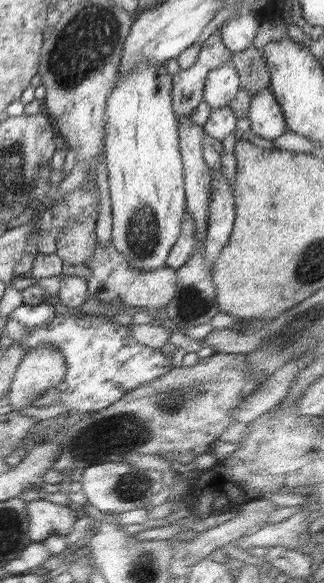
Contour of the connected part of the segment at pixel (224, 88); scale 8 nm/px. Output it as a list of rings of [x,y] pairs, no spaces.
[[[230,64],[220,66],[207,74],[203,101],[207,102],[211,109],[227,107],[241,87],[238,70]]]

